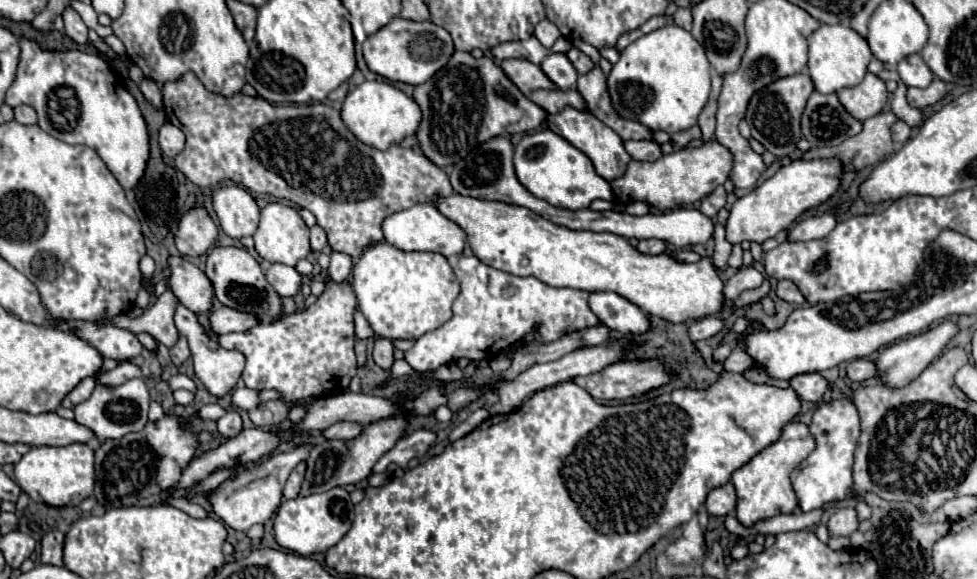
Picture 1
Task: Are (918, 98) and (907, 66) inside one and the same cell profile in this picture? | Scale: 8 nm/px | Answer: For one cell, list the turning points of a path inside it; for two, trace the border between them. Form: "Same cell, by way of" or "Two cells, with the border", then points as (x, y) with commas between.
Two cells, with the border (908, 88), (928, 88), (931, 85), (931, 82), (933, 82), (934, 77)

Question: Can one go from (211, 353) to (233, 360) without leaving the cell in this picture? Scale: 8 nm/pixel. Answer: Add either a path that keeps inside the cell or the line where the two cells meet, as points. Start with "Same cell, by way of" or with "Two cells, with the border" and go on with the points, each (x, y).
Same cell, by way of (222, 358)

